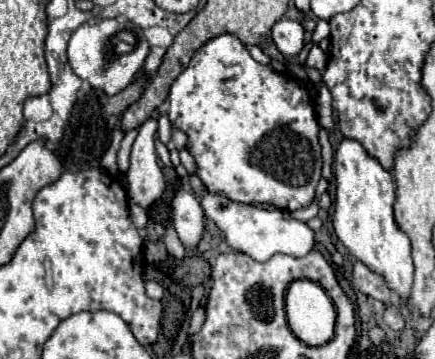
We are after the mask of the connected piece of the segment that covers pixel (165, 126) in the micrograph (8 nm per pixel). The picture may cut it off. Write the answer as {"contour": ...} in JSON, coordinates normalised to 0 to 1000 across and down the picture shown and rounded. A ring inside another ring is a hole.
{"contour":[[[370,318],[361,340],[366,340],[366,357],[361,357],[361,379],[366,379],[366,390],[370,390],[375,401],[384,401],[384,396],[393,390],[393,340],[389,340],[384,318]]]}

